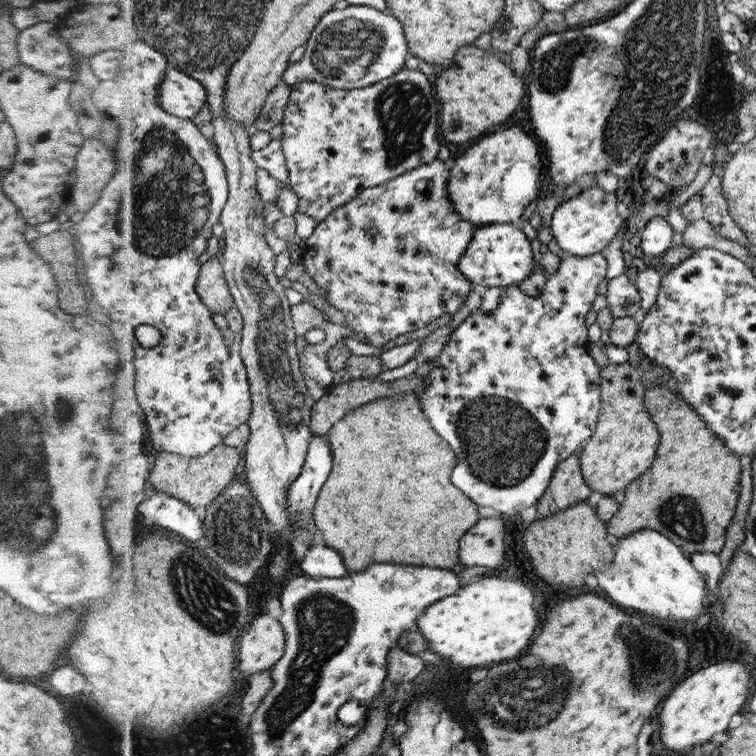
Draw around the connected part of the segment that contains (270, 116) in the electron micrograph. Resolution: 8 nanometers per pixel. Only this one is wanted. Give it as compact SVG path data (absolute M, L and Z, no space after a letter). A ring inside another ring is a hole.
M283 82L282 85L277 86L266 102L262 116L256 121L255 130L271 132L276 125L281 125L292 102L292 94L294 94L294 85Z

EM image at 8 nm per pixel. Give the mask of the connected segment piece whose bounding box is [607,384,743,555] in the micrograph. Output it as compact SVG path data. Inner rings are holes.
M671 384L647 389L645 395L646 400L650 400L650 412L654 412L662 448L658 448L654 468L649 468L646 476L640 476L625 488L624 501L607 522L609 533L618 540L643 528L658 528L658 532L666 532L670 540L690 555L694 552L719 555L724 546L722 540L727 533L726 528L733 522L730 518L734 518L734 508L740 498L740 472L743 470L740 470L738 454L732 452L725 441L705 424L704 417L689 401L681 399ZM694 518L700 540L710 540L694 542Z

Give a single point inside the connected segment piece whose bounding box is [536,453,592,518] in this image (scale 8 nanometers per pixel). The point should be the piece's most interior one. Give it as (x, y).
(568, 486)

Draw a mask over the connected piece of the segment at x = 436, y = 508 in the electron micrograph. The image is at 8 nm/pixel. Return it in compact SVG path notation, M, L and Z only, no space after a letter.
M414 392L400 399L375 400L350 411L328 435L336 454L334 472L320 494L315 520L326 542L344 554L352 572L362 572L372 562L434 564L440 569L459 564L458 540L478 522L476 504L450 484L456 453L428 422Z

